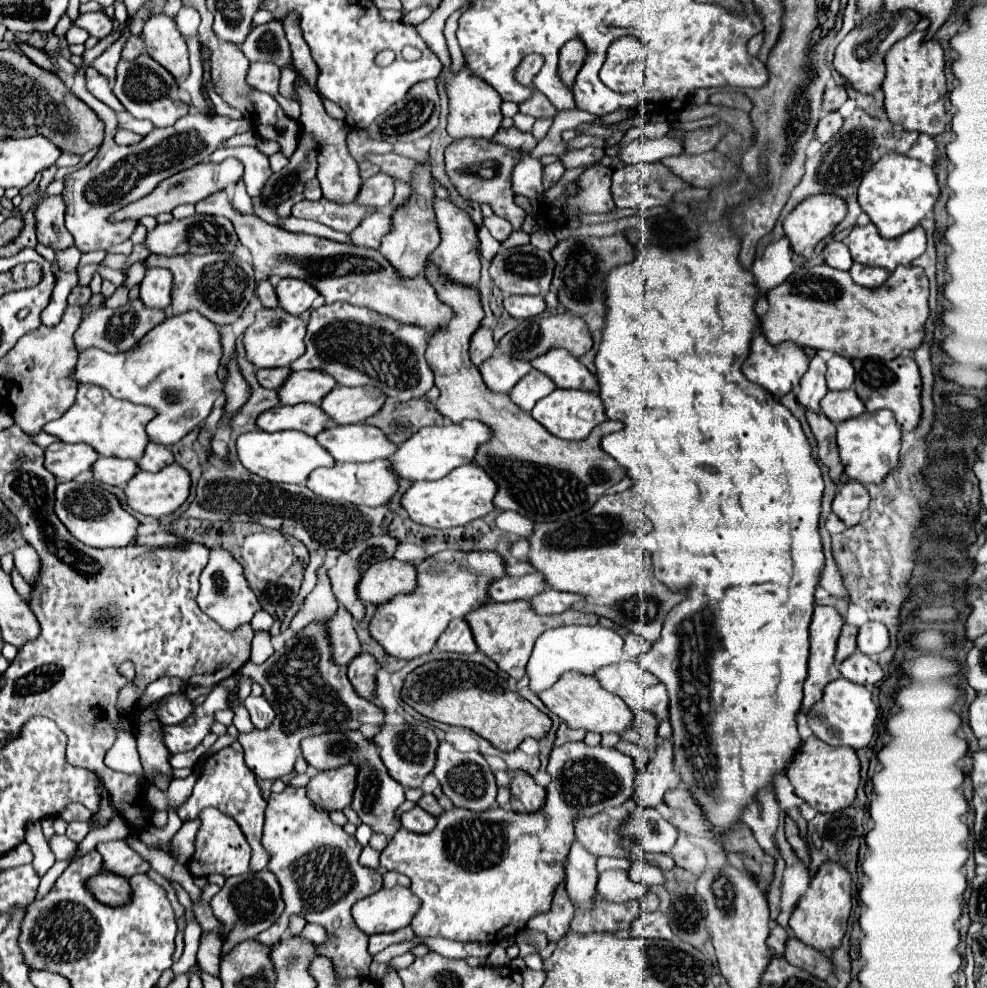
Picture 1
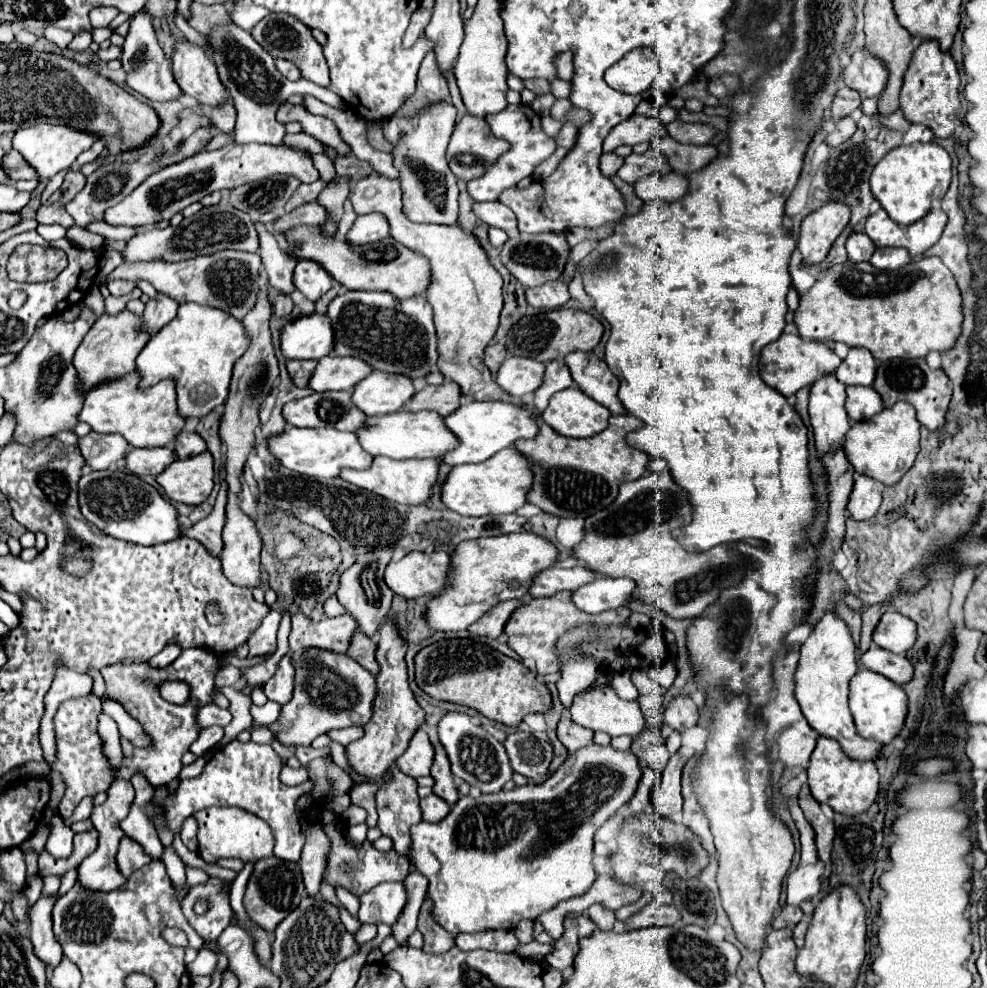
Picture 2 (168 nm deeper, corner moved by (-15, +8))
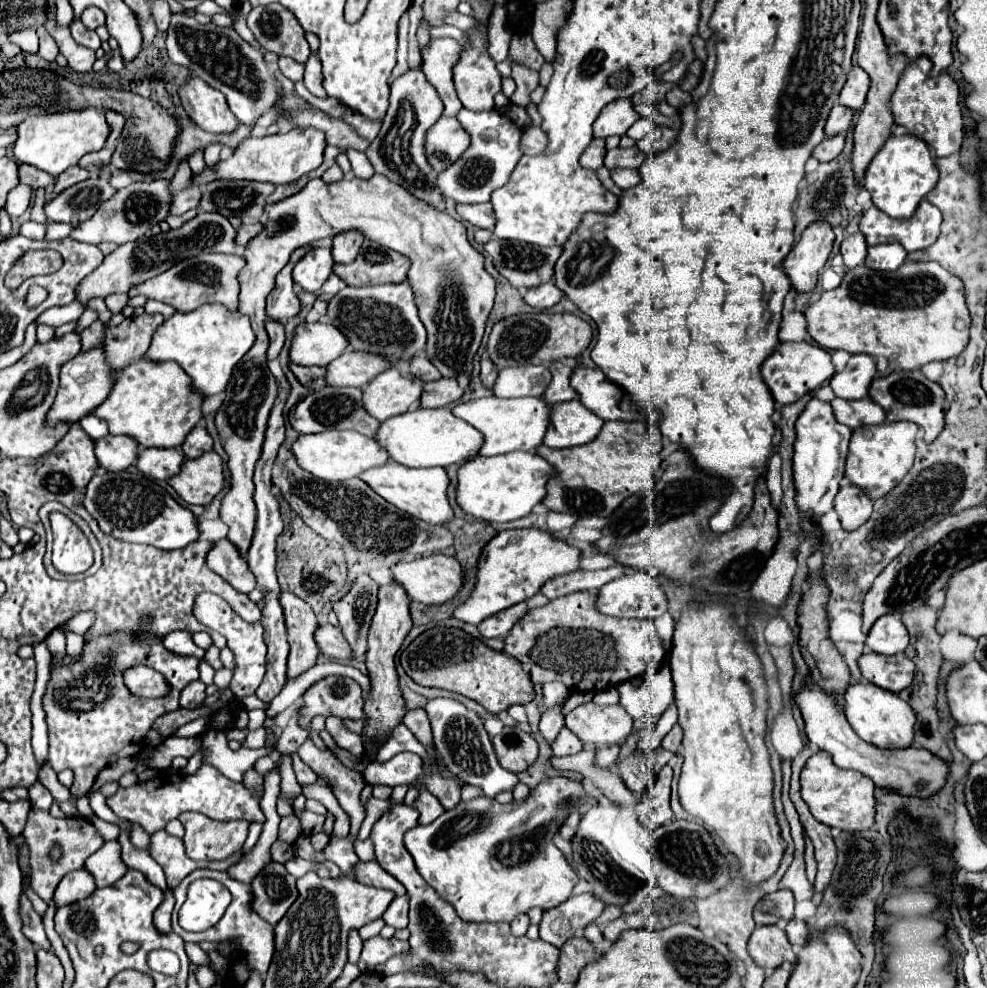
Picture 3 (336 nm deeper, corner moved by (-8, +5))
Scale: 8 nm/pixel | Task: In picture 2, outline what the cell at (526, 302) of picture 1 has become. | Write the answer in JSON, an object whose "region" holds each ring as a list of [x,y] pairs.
{"region":[[[556,280],[536,288],[528,288],[526,300],[536,308],[560,308],[570,300],[570,294],[568,294],[568,286]]]}

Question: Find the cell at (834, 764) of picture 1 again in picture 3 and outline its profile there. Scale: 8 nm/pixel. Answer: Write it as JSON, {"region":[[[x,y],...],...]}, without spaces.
{"region":[[[827,751],[813,753],[801,771],[801,797],[809,805],[813,817],[829,827],[843,831],[865,831],[875,821],[875,797],[873,781],[857,771],[845,771],[835,767]]]}

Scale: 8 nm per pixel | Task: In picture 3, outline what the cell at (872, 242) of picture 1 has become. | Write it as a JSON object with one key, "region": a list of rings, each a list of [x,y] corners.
{"region":[[[927,199],[921,201],[921,205],[917,207],[915,217],[911,219],[893,219],[889,215],[885,215],[883,211],[871,207],[863,213],[859,229],[865,235],[869,245],[879,245],[879,243],[901,243],[907,251],[919,251],[919,249],[927,249],[929,245],[933,245],[939,237],[939,229],[941,227],[941,211],[931,205]]]}

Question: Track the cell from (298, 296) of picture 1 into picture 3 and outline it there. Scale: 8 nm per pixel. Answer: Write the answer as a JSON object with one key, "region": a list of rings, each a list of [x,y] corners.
{"region":[[[315,247],[293,267],[293,281],[305,291],[319,291],[331,275],[331,267],[331,249]]]}

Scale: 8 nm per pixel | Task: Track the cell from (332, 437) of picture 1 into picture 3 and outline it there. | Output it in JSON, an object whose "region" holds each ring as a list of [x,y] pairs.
{"region":[[[415,409],[401,413],[397,417],[389,417],[383,421],[377,429],[377,445],[389,453],[389,457],[405,467],[449,467],[453,463],[465,461],[469,455],[473,455],[481,443],[483,437],[477,429],[473,429],[469,423],[457,419],[449,409]]]}

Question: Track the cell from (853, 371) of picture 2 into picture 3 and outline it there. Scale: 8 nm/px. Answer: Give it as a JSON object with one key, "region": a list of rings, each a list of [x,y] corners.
{"region":[[[851,355],[843,371],[835,373],[829,381],[833,393],[841,399],[861,399],[867,395],[871,381],[877,375],[875,359],[869,355]]]}

